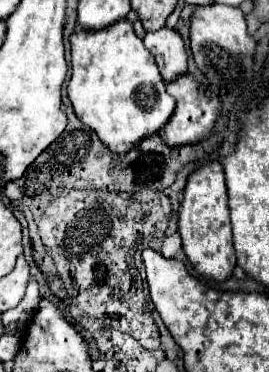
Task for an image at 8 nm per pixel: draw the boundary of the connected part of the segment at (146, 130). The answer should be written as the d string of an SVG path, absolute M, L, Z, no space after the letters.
M127 20L115 22L115 26L99 30L99 34L83 34L83 30L73 32L71 66L73 74L67 94L73 110L115 154L127 154L131 146L143 138L157 134L173 116L175 98L167 94L155 58L143 46L143 40L135 36Z

